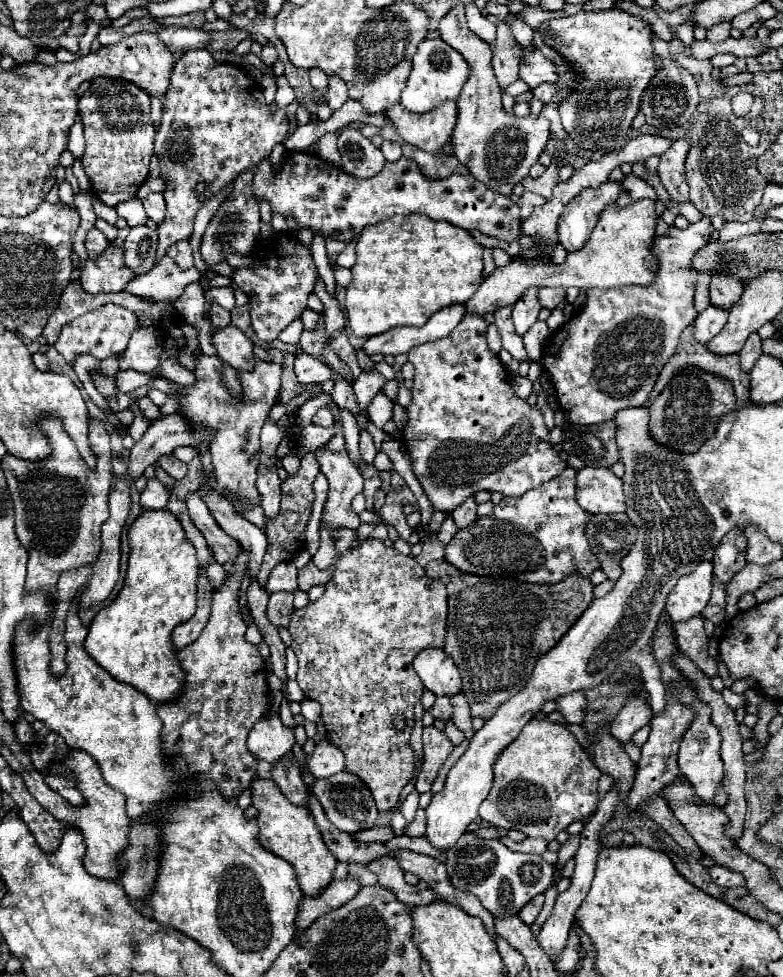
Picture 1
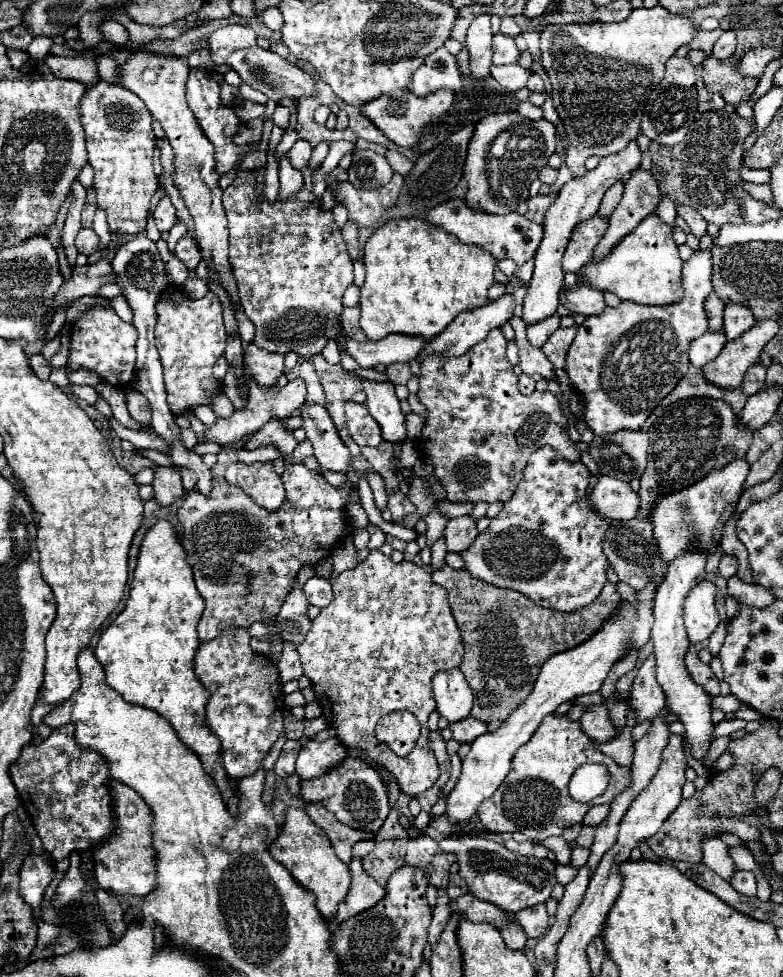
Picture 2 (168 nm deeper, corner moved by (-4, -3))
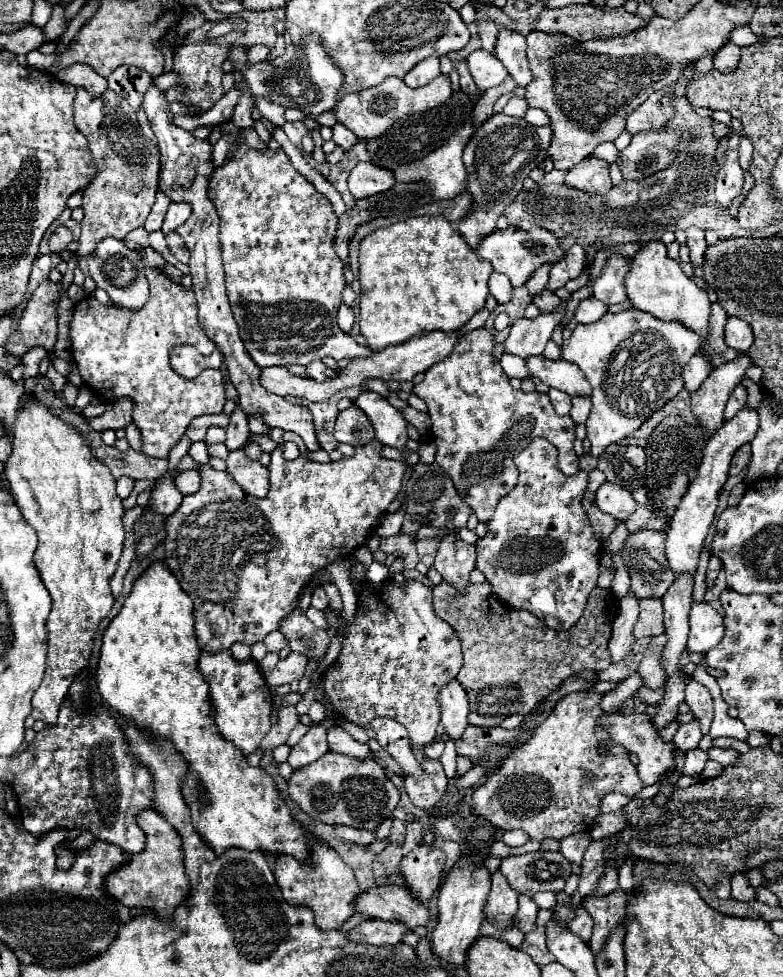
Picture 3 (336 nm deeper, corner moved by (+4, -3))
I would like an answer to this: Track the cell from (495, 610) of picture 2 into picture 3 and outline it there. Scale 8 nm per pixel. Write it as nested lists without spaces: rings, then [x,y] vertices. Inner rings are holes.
[[[441,581],[433,587],[433,607],[461,639],[463,667],[457,681],[469,695],[469,723],[477,727],[495,727],[515,713],[529,715],[565,675],[581,667],[605,671],[611,665],[607,643],[617,607],[609,589],[595,587],[591,591],[581,619],[569,631],[553,631],[529,611],[505,607],[489,581],[469,583],[461,595],[451,583]]]

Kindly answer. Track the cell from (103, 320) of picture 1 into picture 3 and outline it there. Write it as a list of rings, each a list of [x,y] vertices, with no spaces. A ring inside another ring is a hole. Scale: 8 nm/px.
[[[147,265],[147,277],[149,277],[150,285],[149,301],[141,311],[121,311],[121,307],[115,307],[115,305],[105,307],[97,299],[85,297],[73,309],[69,337],[71,337],[71,355],[73,355],[73,361],[79,369],[79,375],[83,377],[85,385],[89,385],[93,391],[97,391],[101,397],[105,397],[105,401],[113,401],[123,395],[131,397],[135,401],[133,423],[141,431],[143,453],[147,457],[167,459],[171,447],[177,443],[177,439],[183,437],[183,433],[193,417],[223,411],[225,389],[223,389],[221,371],[207,369],[197,379],[185,379],[177,371],[173,371],[169,357],[177,345],[193,345],[201,355],[207,357],[215,351],[215,343],[199,327],[197,301],[193,299],[191,289],[183,289],[179,283],[165,277],[165,273],[161,269],[151,269],[149,265]]]

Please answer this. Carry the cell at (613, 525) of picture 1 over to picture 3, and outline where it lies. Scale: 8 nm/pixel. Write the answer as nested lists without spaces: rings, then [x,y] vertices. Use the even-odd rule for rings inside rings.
[[[665,531],[629,533],[619,557],[629,569],[631,591],[637,599],[663,595],[663,573],[669,571],[665,563]]]

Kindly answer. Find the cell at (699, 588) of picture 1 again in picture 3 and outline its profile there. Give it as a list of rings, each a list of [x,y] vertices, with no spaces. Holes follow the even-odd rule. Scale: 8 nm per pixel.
[[[705,601],[691,605],[691,631],[687,649],[695,653],[707,653],[723,639],[723,617]]]

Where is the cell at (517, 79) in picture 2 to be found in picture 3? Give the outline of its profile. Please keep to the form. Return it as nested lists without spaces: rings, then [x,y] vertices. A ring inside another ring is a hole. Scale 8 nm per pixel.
[[[481,49],[473,51],[467,57],[467,65],[473,75],[473,81],[477,83],[477,87],[481,87],[481,91],[501,85],[505,81],[505,77],[509,75],[497,57],[485,55],[485,51],[481,51]]]

